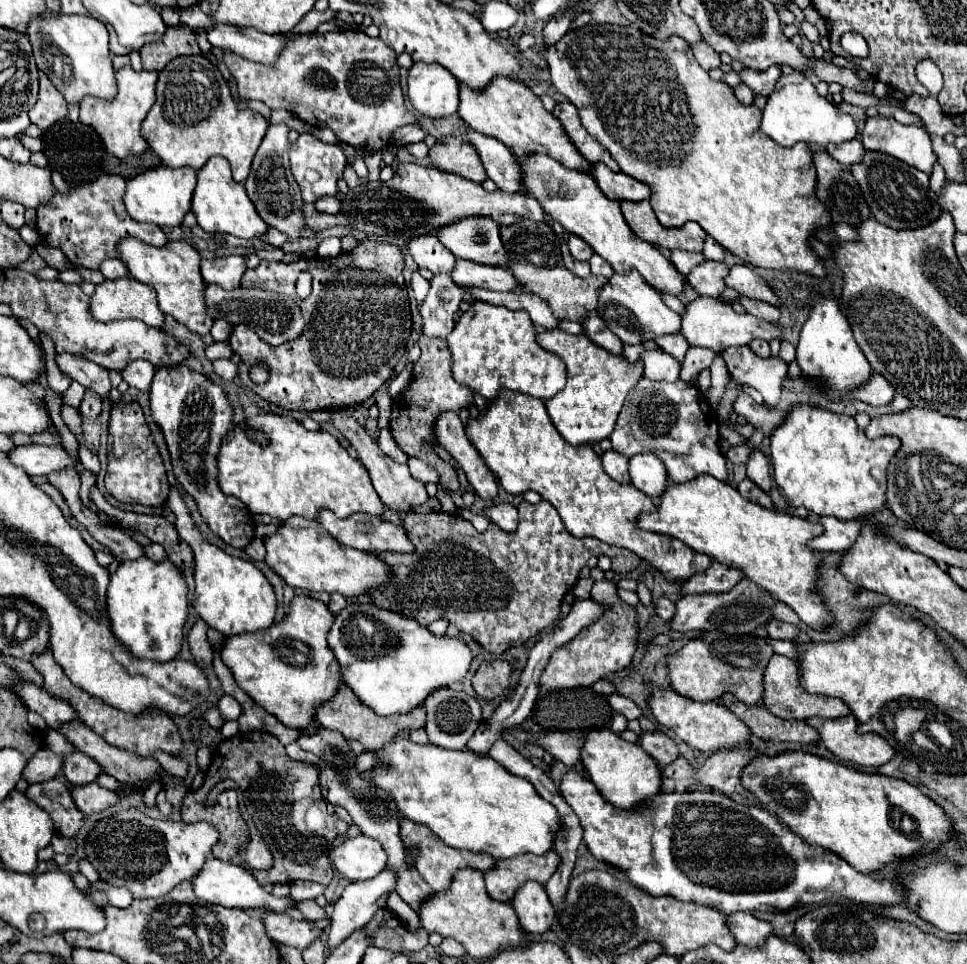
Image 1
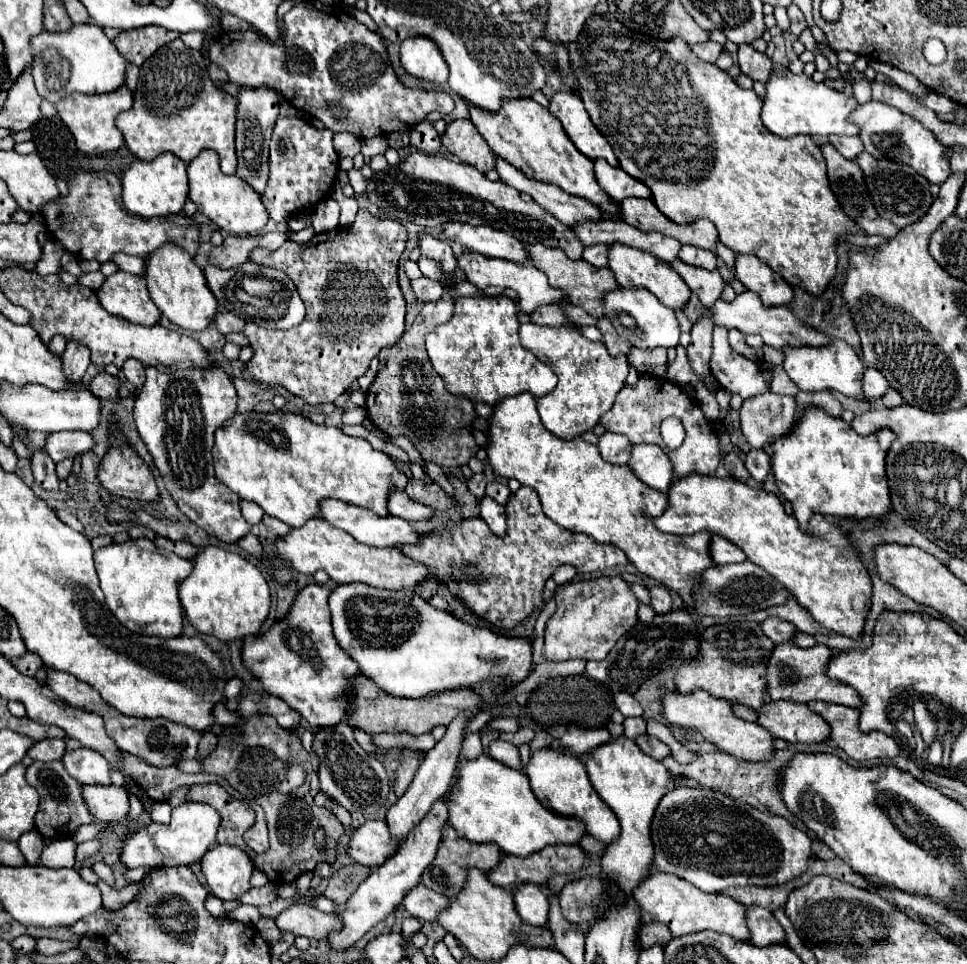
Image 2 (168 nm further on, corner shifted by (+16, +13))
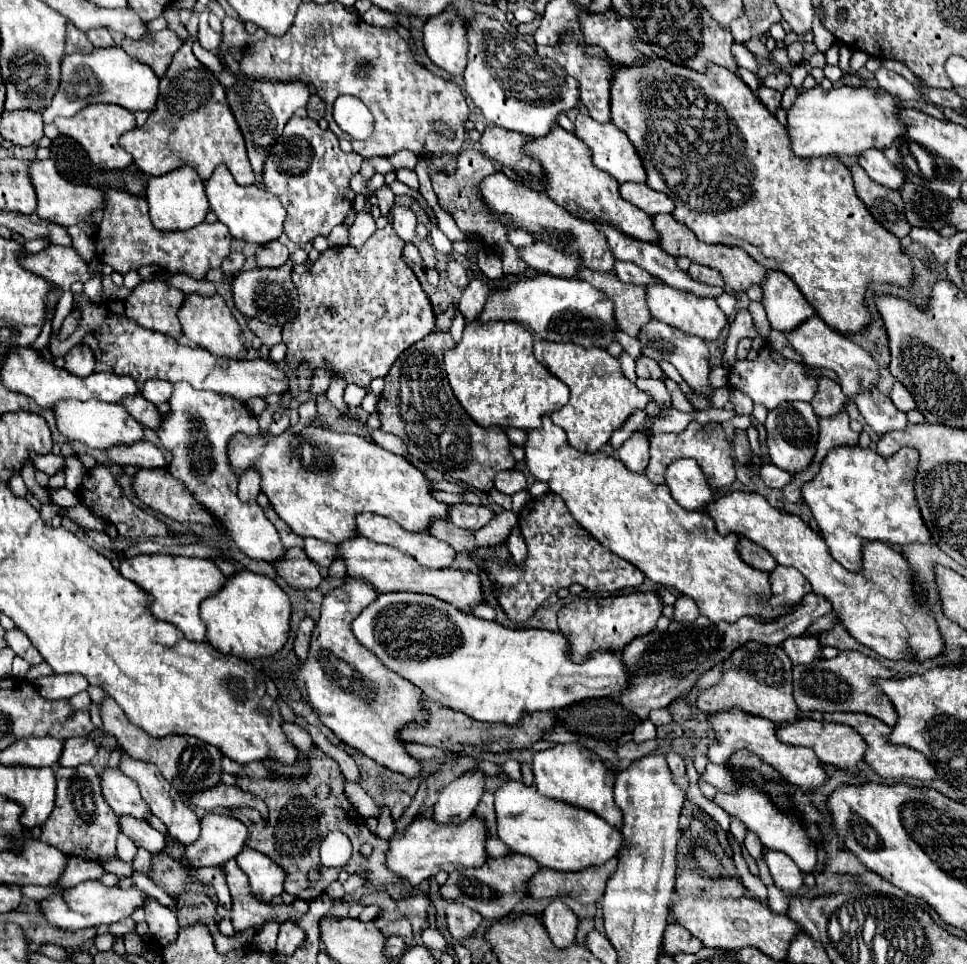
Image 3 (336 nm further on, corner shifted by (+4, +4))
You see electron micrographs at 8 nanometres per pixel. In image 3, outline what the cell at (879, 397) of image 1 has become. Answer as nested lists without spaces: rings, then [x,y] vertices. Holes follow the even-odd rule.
[[[896,382],[896,384],[894,384],[890,398],[892,398],[892,402],[894,402],[900,410],[904,410],[904,412],[916,410],[916,402],[914,402],[914,398],[910,396],[910,392],[902,386],[902,382]]]

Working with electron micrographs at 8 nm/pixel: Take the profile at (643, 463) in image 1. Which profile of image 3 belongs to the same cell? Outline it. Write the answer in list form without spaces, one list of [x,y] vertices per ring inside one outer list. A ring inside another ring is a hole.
[[[692,458],[672,462],[666,470],[666,484],[672,490],[672,498],[686,510],[706,510],[706,506],[716,500],[714,488]]]

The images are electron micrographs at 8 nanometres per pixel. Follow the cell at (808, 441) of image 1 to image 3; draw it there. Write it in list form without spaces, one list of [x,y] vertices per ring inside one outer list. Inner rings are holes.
[[[840,446],[830,450],[818,476],[802,488],[804,502],[810,506],[832,556],[850,572],[862,570],[864,542],[930,544],[930,532],[914,494],[918,458],[916,450],[908,448],[892,458],[880,458],[870,448]]]

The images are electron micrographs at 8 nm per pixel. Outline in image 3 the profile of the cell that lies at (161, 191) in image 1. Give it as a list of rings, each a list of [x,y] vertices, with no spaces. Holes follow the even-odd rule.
[[[192,166],[176,168],[164,176],[156,176],[148,180],[146,198],[150,204],[150,218],[158,230],[190,230],[206,220],[208,214],[208,198],[204,192],[204,180],[196,174]]]

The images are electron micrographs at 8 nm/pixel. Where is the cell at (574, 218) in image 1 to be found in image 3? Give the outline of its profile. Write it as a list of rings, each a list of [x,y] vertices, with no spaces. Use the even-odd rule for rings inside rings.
[[[650,284],[648,288],[648,308],[652,312],[654,318],[660,318],[660,322],[666,322],[682,332],[694,334],[702,340],[710,340],[710,342],[718,342],[722,336],[722,330],[728,326],[728,316],[718,308],[714,298],[698,298],[690,292],[682,292],[676,288],[670,288],[666,284]]]

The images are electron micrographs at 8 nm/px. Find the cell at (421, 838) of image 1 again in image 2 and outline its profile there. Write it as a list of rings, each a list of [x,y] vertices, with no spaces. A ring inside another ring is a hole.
[[[444,825],[442,827],[442,839],[438,843],[438,853],[436,859],[428,865],[428,869],[422,873],[422,885],[444,895],[444,897],[452,897],[460,891],[460,887],[464,885],[464,873],[466,867],[476,867],[480,871],[488,871],[494,865],[498,865],[500,861],[500,851],[496,849],[496,845],[470,845],[468,841],[462,841],[460,835],[456,835],[452,831],[452,827]]]

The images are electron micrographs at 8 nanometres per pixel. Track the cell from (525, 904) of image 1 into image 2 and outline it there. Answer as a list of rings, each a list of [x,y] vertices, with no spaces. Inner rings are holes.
[[[524,883],[514,893],[514,905],[518,917],[528,925],[546,925],[548,895],[536,883]]]

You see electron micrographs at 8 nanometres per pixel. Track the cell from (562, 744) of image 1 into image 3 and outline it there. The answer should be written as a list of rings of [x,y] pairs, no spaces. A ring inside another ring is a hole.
[[[646,740],[646,742],[640,742],[640,744],[636,744],[636,742],[620,744],[620,746],[616,748],[616,752],[618,752],[618,756],[620,756],[622,760],[624,760],[624,758],[626,758],[626,760],[640,760],[640,758],[652,754],[656,748],[658,748],[656,740]]]

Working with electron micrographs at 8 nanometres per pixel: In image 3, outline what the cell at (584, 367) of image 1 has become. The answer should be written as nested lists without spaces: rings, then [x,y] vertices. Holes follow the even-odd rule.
[[[542,340],[534,342],[534,356],[570,388],[568,404],[556,410],[550,418],[566,432],[568,444],[580,452],[598,452],[610,440],[614,430],[622,428],[636,410],[644,410],[652,402],[648,392],[630,384],[620,368],[620,362],[606,350]]]

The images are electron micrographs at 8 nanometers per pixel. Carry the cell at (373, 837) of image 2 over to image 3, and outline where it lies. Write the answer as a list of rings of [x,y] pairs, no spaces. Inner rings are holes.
[[[470,816],[460,824],[436,824],[428,818],[414,818],[404,832],[396,832],[390,838],[390,850],[386,854],[388,868],[402,874],[412,886],[418,886],[440,870],[450,874],[454,870],[480,868],[486,860],[486,824],[478,816]]]

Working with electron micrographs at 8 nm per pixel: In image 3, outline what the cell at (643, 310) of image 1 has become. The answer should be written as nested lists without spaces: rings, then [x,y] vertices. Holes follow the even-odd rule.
[[[652,320],[648,322],[648,326],[640,332],[640,344],[644,348],[644,354],[656,362],[660,360],[666,360],[670,362],[678,372],[680,376],[684,378],[684,382],[700,396],[704,396],[708,402],[712,400],[712,394],[714,394],[714,386],[710,384],[708,376],[710,376],[710,352],[708,352],[708,346],[702,338],[696,338],[696,336],[690,336],[690,334],[684,334],[682,330],[676,330],[660,320]]]

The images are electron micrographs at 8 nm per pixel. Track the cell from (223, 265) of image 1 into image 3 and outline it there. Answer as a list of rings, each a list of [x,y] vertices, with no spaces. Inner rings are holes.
[[[278,240],[274,242],[268,242],[264,246],[260,246],[260,250],[256,252],[256,258],[258,258],[258,266],[282,266],[288,262],[288,248],[284,244],[280,244]]]

